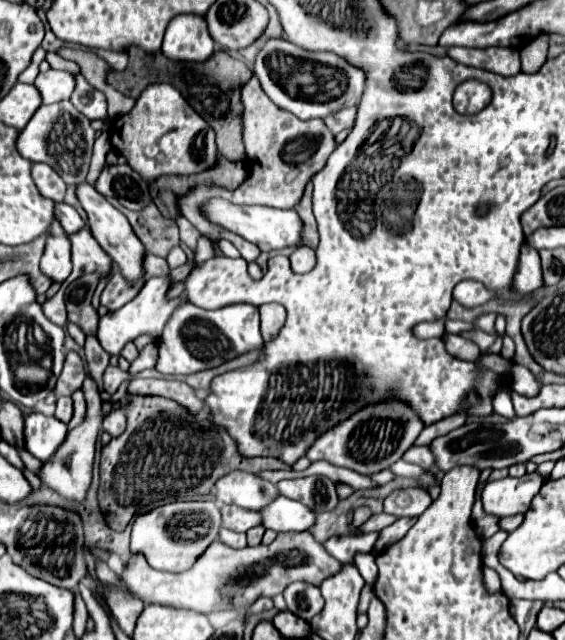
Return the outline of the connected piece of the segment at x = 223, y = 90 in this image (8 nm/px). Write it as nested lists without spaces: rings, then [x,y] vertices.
[[[130,48],[128,54],[130,54],[128,68],[122,72],[110,70],[110,74],[108,74],[108,82],[116,90],[120,90],[122,94],[126,94],[130,98],[138,98],[142,94],[142,90],[146,90],[146,86],[150,86],[150,84],[158,84],[158,82],[172,84],[174,88],[178,88],[178,92],[184,94],[184,98],[190,102],[190,106],[216,132],[218,152],[224,158],[230,158],[234,162],[246,160],[246,150],[244,150],[244,142],[242,142],[242,100],[240,100],[240,92],[242,92],[242,86],[252,78],[252,72],[248,70],[248,66],[244,62],[230,58],[222,50],[216,50],[216,54],[208,62],[202,62],[202,64],[172,62],[166,56],[162,56],[162,52],[150,56],[150,54],[142,52],[140,48]]]

